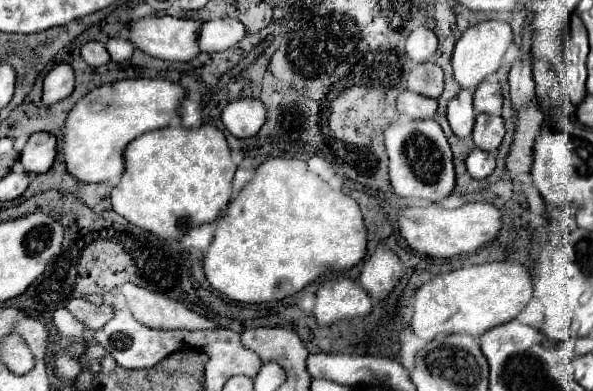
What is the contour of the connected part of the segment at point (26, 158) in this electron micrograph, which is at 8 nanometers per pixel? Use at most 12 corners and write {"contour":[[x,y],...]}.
{"contour":[[33,133],[21,151],[27,173],[47,173],[57,139]]}

